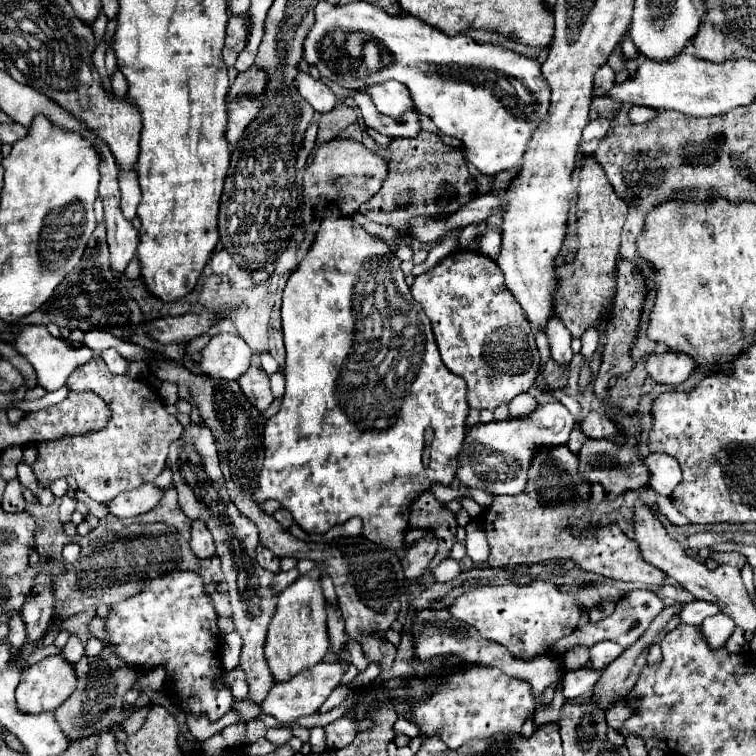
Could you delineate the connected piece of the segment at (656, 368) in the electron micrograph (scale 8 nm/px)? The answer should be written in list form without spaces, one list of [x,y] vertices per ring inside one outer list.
[[[665,351],[665,353],[655,353],[647,359],[647,371],[657,383],[679,385],[691,375],[693,369],[695,361],[687,353]]]

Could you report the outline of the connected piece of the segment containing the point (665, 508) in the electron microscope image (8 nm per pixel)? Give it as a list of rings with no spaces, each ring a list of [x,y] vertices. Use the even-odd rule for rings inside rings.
[[[656,493],[656,497],[658,504],[660,504],[659,507],[661,508],[662,513],[673,524],[678,526],[685,526],[690,524],[689,520],[683,515],[681,515],[681,513],[679,513],[677,509],[675,509],[675,506],[673,505],[670,498],[661,496],[657,493]]]

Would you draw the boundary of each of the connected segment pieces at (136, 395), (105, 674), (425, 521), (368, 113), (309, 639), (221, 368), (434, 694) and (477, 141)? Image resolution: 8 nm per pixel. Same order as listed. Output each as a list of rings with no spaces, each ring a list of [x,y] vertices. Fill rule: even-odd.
[[[91,359],[83,367],[77,367],[77,371],[71,373],[71,379],[67,381],[67,385],[71,391],[93,391],[93,393],[101,395],[101,399],[105,399],[105,403],[109,405],[113,417],[111,417],[111,423],[107,425],[107,429],[103,429],[95,435],[81,435],[75,439],[61,439],[61,441],[37,442],[39,456],[32,465],[32,469],[39,483],[47,487],[51,481],[55,481],[59,477],[73,477],[77,481],[77,485],[97,503],[109,503],[123,491],[135,489],[143,483],[153,483],[155,477],[165,467],[169,443],[179,439],[179,435],[183,433],[181,423],[175,421],[175,415],[169,415],[165,411],[165,405],[161,403],[157,391],[141,379],[129,379],[125,375],[109,373],[109,369],[105,367],[105,363],[101,359]]]
[[[105,647],[97,657],[83,655],[79,663],[75,663],[77,671],[77,687],[71,697],[53,713],[57,723],[63,727],[67,739],[75,741],[83,735],[89,735],[95,729],[105,729],[109,725],[123,721],[123,697],[133,687],[133,683],[143,673],[137,665],[127,665],[113,647]]]
[[[427,491],[423,495],[417,495],[417,499],[413,499],[409,515],[411,515],[409,517],[411,527],[431,527],[431,529],[439,530],[441,525],[445,525],[445,541],[443,544],[439,544],[437,555],[433,557],[433,563],[429,565],[429,569],[433,569],[439,561],[449,557],[449,549],[455,541],[455,529],[457,529],[455,515],[445,511],[443,503],[439,503]]]
[[[357,91],[353,95],[353,101],[357,103],[357,107],[365,119],[365,125],[387,137],[393,137],[393,139],[395,137],[415,137],[421,131],[416,111],[407,111],[398,118],[387,117],[375,109],[375,103],[371,101],[371,97],[365,91]]]
[[[317,563],[307,575],[301,575],[279,595],[277,611],[269,625],[265,645],[265,657],[269,661],[275,681],[287,681],[301,669],[317,665],[329,651],[331,641],[327,633],[327,609],[321,589],[321,573],[323,563]]]
[[[219,333],[209,339],[203,351],[199,351],[199,369],[203,375],[221,379],[239,379],[251,365],[251,349],[233,333]]]
[[[467,663],[469,669],[465,675],[451,675],[451,679],[439,687],[439,691],[431,691],[431,699],[423,701],[423,703],[415,703],[413,705],[413,715],[417,725],[421,727],[423,735],[441,735],[441,739],[447,743],[447,747],[461,747],[463,743],[471,741],[471,739],[495,739],[499,733],[519,733],[521,725],[525,723],[525,719],[529,715],[535,713],[535,699],[531,695],[531,687],[527,681],[521,679],[513,679],[503,675],[499,669],[489,669],[483,665],[475,665],[475,663]]]
[[[319,1],[315,7],[315,27],[309,31],[303,43],[303,57],[307,63],[319,69],[323,79],[335,81],[345,89],[365,89],[373,83],[383,83],[389,79],[407,85],[415,101],[415,109],[429,115],[443,135],[461,139],[467,161],[471,161],[479,173],[489,177],[521,163],[537,125],[547,115],[551,97],[551,89],[541,73],[539,59],[519,55],[497,43],[479,43],[463,33],[445,35],[413,15],[387,15],[383,9],[363,1],[347,3],[343,7]],[[383,49],[393,55],[389,65],[381,63]]]

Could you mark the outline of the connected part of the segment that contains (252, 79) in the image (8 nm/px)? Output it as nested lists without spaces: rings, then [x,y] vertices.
[[[253,65],[251,69],[247,69],[243,73],[237,73],[237,79],[231,85],[229,95],[247,95],[247,93],[255,95],[257,91],[265,89],[265,83],[267,83],[267,71]]]

